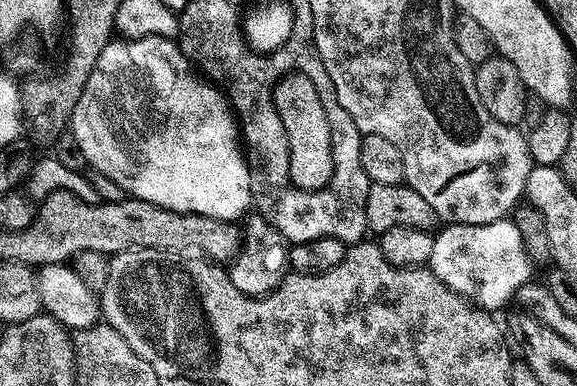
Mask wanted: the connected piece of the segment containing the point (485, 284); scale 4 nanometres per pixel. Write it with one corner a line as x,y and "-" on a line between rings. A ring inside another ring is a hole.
509,218
486,224
445,224
434,235
427,267
451,290
490,310
512,301
519,286
531,280
531,261
523,250
523,238

